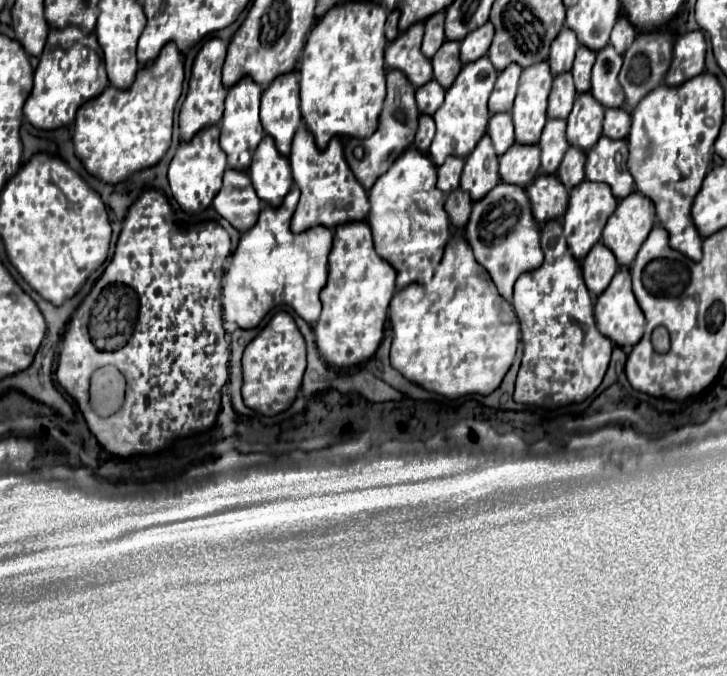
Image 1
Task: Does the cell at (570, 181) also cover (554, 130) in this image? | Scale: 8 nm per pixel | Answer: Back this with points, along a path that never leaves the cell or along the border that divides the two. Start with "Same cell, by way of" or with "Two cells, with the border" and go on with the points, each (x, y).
Two cells, with the border (557, 175), (558, 168), (571, 145)

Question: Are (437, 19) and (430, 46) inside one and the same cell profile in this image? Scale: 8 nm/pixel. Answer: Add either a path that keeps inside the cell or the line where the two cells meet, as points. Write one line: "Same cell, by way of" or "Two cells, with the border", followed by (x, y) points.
Same cell, by way of (429, 28)

